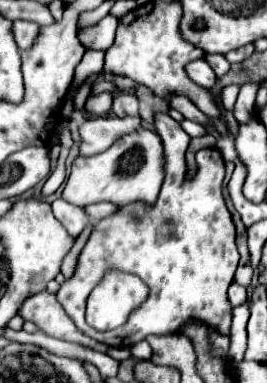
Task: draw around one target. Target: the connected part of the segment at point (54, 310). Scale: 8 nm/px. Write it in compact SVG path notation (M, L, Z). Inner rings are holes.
M38 292L34 296L28 296L28 300L24 300L24 304L20 306L18 312L20 318L34 322L44 334L52 336L52 338L60 338L60 340L68 340L68 342L76 342L82 346L88 346L92 350L98 352L106 352L106 344L96 342L88 336L84 336L74 322L66 316L66 312L62 310L62 306L58 304L54 294L46 294L46 292Z

